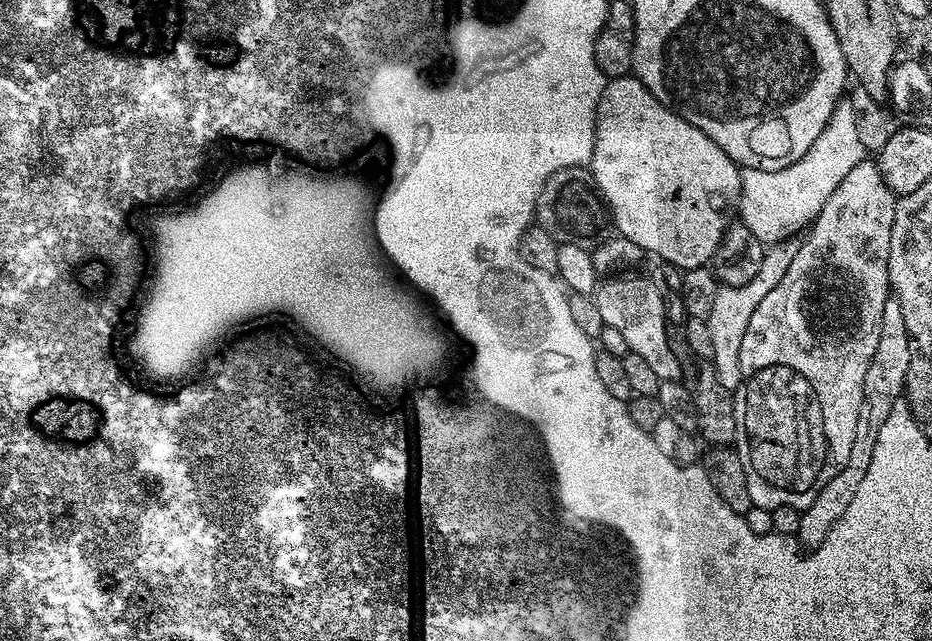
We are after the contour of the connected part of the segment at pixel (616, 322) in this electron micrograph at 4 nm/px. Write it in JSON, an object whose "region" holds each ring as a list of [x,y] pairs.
{"region":[[[612,274],[596,285],[594,299],[602,314],[604,326],[614,326],[626,338],[630,352],[638,354],[658,374],[661,380],[680,380],[680,363],[668,341],[669,321],[666,319],[666,302],[647,275]]]}

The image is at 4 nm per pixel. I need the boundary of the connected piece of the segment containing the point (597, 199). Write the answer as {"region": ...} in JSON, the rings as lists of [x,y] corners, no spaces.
{"region":[[[587,167],[563,168],[546,178],[536,199],[535,223],[561,244],[595,246],[610,232],[610,213]]]}

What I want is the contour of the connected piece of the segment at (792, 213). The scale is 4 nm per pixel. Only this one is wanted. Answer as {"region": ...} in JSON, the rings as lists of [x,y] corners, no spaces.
{"region":[[[842,98],[836,104],[834,114],[818,134],[814,146],[800,160],[792,160],[782,170],[763,172],[757,168],[747,169],[740,178],[739,223],[754,234],[761,242],[791,240],[815,220],[820,213],[824,200],[846,178],[854,166],[865,159],[866,153],[862,142],[858,142],[858,129],[854,127],[854,114],[850,102]]]}

